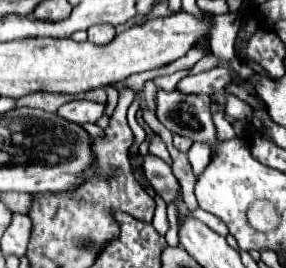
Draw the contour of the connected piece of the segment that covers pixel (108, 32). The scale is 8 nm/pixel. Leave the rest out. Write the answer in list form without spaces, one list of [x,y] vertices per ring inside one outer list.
[[[95,24],[89,30],[89,40],[95,44],[107,44],[115,36],[115,26],[113,24]]]

